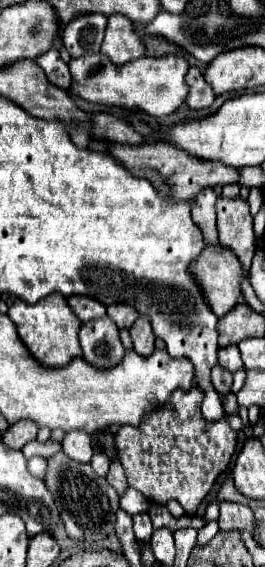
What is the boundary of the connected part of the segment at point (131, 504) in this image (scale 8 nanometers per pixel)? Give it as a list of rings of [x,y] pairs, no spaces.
[[[128,488],[122,496],[120,496],[120,508],[124,512],[128,512],[130,516],[134,514],[140,514],[140,512],[148,512],[148,508],[152,505],[152,501],[144,498],[138,490],[134,488]]]

